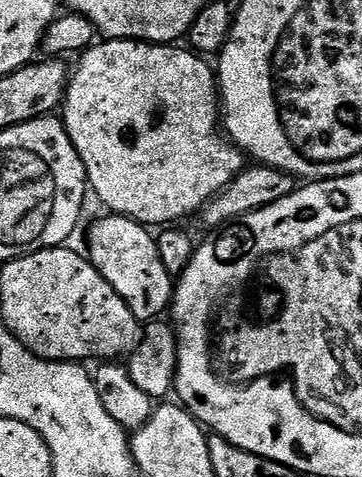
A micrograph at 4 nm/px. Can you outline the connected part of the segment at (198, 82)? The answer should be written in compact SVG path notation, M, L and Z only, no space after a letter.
M118 38L115 40L100 40L84 50L79 55L80 63L76 70L71 71L68 88L62 103L62 121L78 156L84 165L84 171L88 177L88 185L91 193L100 197L100 202L104 206L109 206L113 215L122 218L133 218L149 228L160 228L165 224L176 224L179 218L184 218L187 214L203 211L204 205L217 194L222 193L229 184L234 181L246 168L246 155L243 150L239 150L222 133L222 103L218 89L218 78L207 66L205 59L201 55L185 48L180 44L153 44L151 42L133 42L130 38Z

